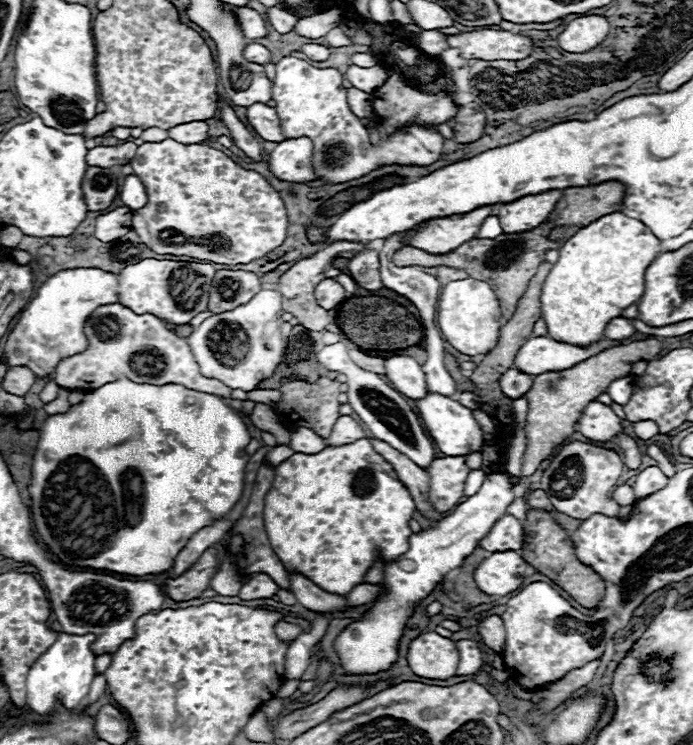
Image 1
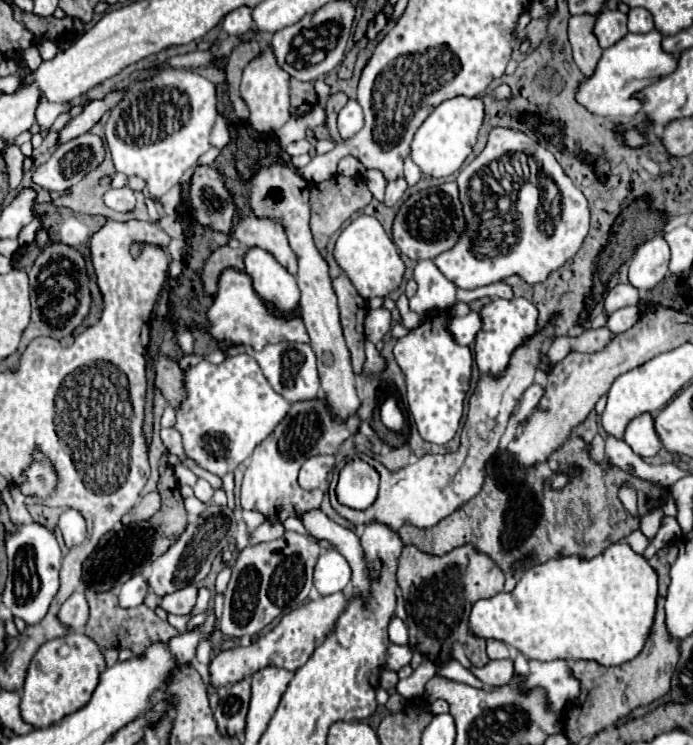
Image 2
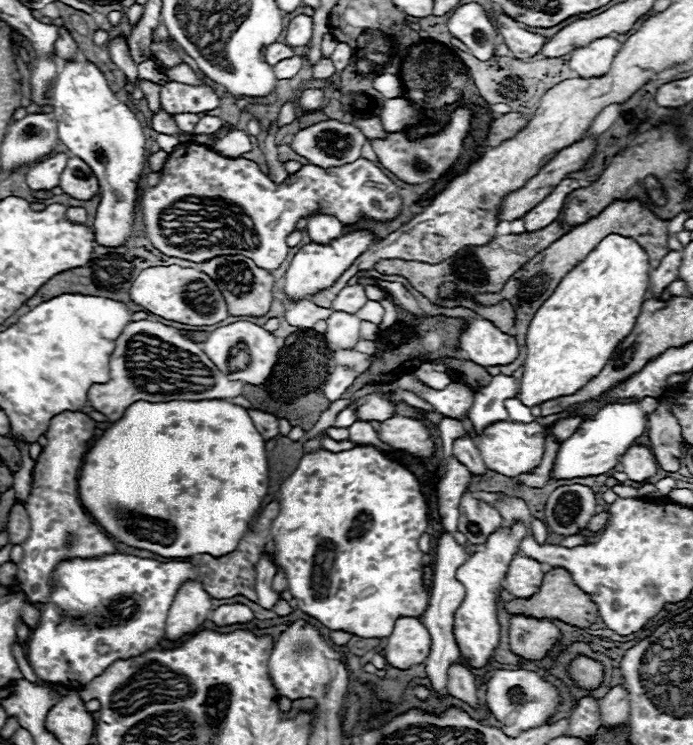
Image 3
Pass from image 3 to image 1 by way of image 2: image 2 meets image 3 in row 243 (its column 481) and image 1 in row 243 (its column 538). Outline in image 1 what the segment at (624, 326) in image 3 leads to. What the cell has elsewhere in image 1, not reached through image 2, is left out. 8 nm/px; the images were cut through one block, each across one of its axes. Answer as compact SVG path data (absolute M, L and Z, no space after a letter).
M612 212L578 230L558 252L558 262L546 276L540 296L548 336L568 344L594 344L594 340L602 340L604 326L612 318L618 318L624 308L634 304L644 294L644 272L660 254L660 240L640 220L630 218L624 212Z

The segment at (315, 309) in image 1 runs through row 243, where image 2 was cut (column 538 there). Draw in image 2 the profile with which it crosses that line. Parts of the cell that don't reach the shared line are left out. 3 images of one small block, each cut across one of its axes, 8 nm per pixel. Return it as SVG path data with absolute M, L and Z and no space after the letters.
M552 324L546 326L546 330L538 332L538 338L530 338L530 342L526 342L526 346L520 346L512 354L510 366L506 368L506 374L502 374L502 378L490 378L486 374L480 376L476 390L470 398L470 410L468 410L466 424L461 430L458 452L444 454L444 456L426 454L418 462L414 462L398 472L390 472L378 460L374 460L366 454L358 454L358 458L362 458L364 462L374 466L376 472L380 474L378 498L366 510L352 510L348 506L342 506L338 502L338 498L332 494L330 502L332 502L334 510L340 512L346 520L350 520L354 524L360 524L360 522L368 524L368 522L378 520L378 522L386 522L392 530L398 530L404 524L414 524L418 528L432 528L440 520L448 518L452 512L462 508L468 500L472 500L484 486L486 462L496 454L500 438L508 426L508 420L510 420L514 408L518 406L524 390L534 382L534 372L536 372L536 364L540 362L542 342L550 334L552 334Z

